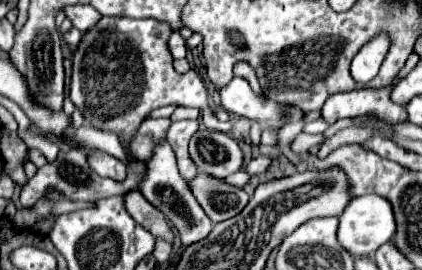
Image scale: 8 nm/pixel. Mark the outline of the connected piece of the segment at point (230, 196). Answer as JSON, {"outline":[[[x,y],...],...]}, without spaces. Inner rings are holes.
{"outline":[[[198,173],[188,185],[190,185],[196,201],[202,205],[202,209],[214,223],[220,223],[220,221],[226,221],[226,219],[238,215],[248,199],[246,191],[242,191],[240,187],[234,187],[220,179],[212,179],[206,173]],[[228,203],[230,205],[238,203],[238,207],[224,211],[222,205],[228,205]]]}

